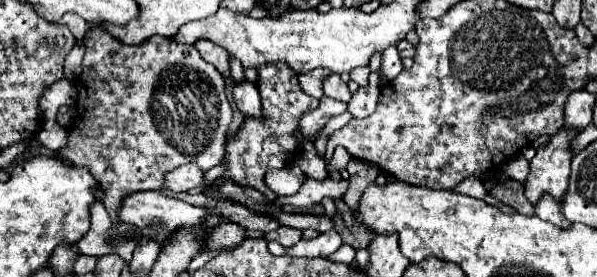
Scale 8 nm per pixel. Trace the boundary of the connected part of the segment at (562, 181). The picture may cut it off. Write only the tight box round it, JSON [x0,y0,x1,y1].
[524,127,580,203]

